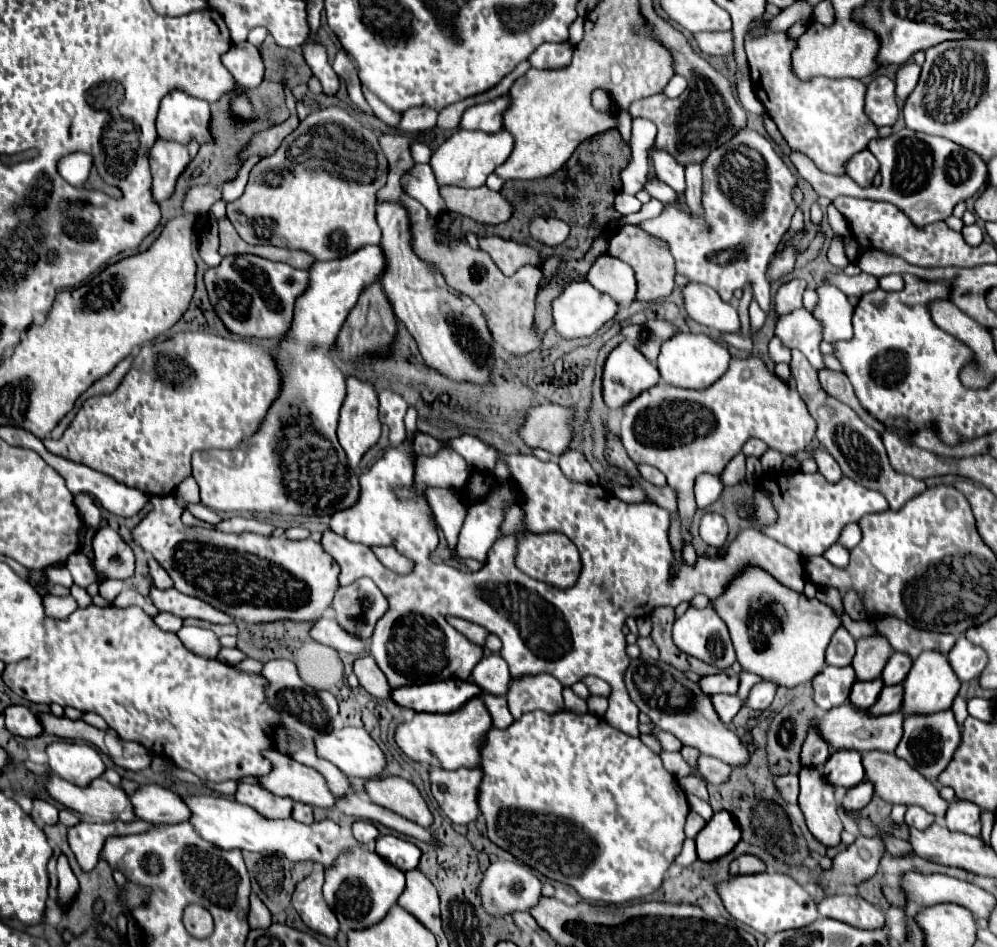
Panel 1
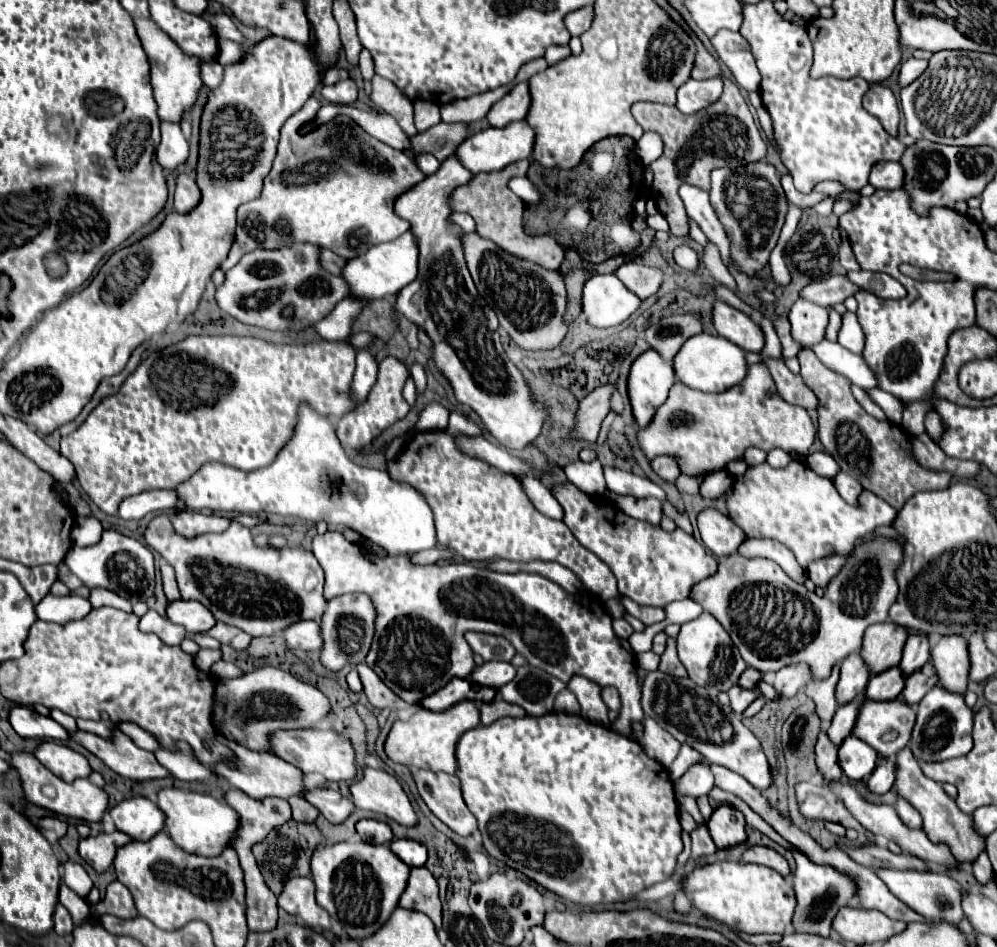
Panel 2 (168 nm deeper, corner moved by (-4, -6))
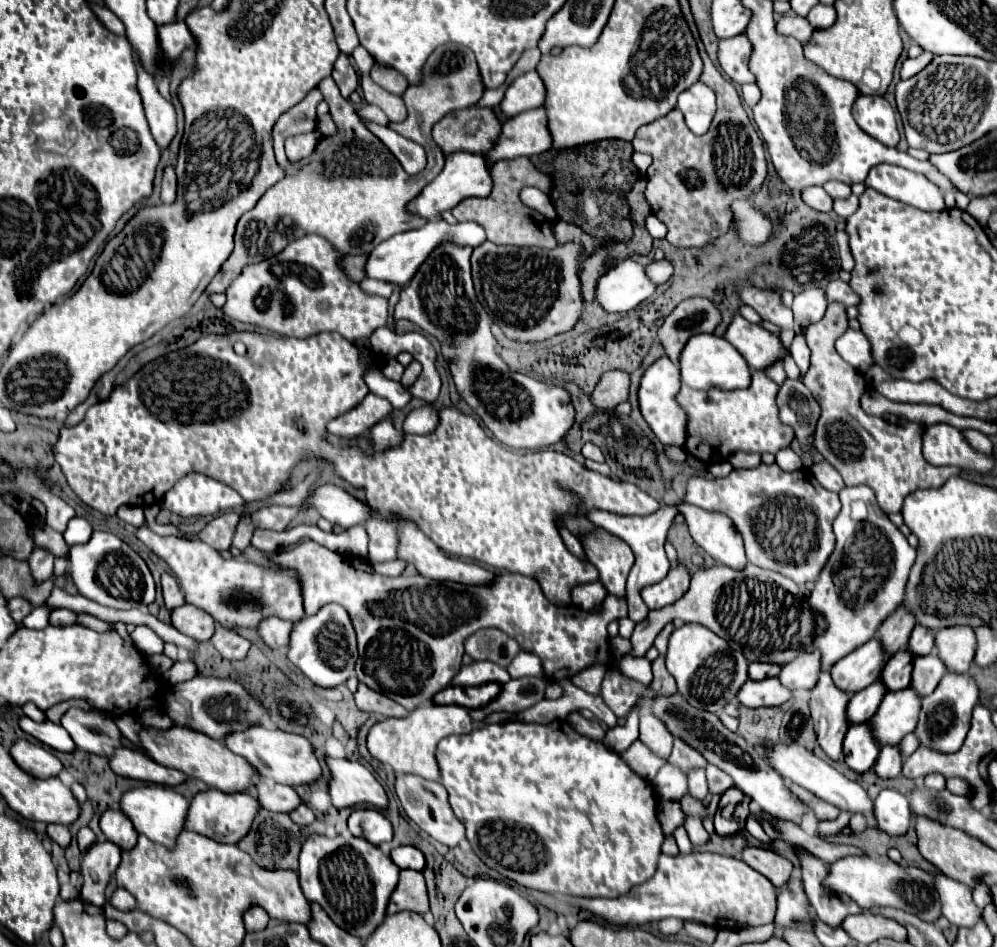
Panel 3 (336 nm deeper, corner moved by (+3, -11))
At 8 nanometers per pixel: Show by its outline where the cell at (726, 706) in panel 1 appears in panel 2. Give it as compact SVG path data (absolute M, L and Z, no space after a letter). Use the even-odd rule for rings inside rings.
M735 685L735 687L731 687L731 691L729 691L731 709L733 709L735 713L741 715L741 713L743 713L759 695L761 695L759 689L743 689L743 687Z

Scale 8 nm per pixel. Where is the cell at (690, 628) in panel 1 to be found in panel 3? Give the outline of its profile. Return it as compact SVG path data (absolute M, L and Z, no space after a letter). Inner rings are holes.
M684 624L682 628L676 628L672 632L668 652L666 652L666 668L676 678L678 692L692 706L704 708L710 712L720 712L726 702L734 700L740 686L748 680L746 660L742 656L740 660L736 660L728 648L730 646L726 640L722 640L712 630L700 624Z

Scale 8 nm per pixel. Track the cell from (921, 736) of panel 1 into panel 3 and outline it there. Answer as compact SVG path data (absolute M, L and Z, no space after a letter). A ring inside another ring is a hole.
M946 672L944 678L940 680L940 684L936 686L936 690L930 696L922 698L922 710L920 710L918 726L914 730L920 746L932 748L932 750L944 752L944 754L958 752L958 748L962 746L966 732L970 728L970 716L972 716L972 710L976 704L978 704L976 682L966 674Z

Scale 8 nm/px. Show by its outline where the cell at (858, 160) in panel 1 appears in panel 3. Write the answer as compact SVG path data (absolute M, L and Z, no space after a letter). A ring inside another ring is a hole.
M874 166L864 184L884 196L912 204L920 210L944 210L940 188L936 188L936 184L932 184L924 174L916 174L900 166Z

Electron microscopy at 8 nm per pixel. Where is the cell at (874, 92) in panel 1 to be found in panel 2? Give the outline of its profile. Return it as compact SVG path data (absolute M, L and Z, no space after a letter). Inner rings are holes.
M871 85L869 91L863 95L863 107L879 119L883 129L897 137L897 127L899 127L899 107L893 91L883 85Z

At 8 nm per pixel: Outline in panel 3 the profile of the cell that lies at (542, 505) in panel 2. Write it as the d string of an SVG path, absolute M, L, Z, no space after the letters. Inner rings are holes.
M560 526L560 536L562 536L562 540L564 540L564 544L576 554L576 556L580 556L580 558L584 558L584 550L582 550L582 544L580 544L580 540L574 536L574 534L570 534L564 526Z

